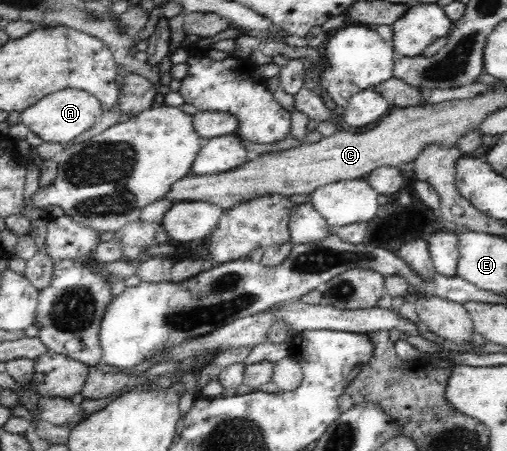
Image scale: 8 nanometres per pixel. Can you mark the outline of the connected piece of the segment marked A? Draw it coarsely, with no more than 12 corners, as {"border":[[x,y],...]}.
{"border":[[64,89],[21,112],[42,141],[67,144],[102,116],[92,93]]}

